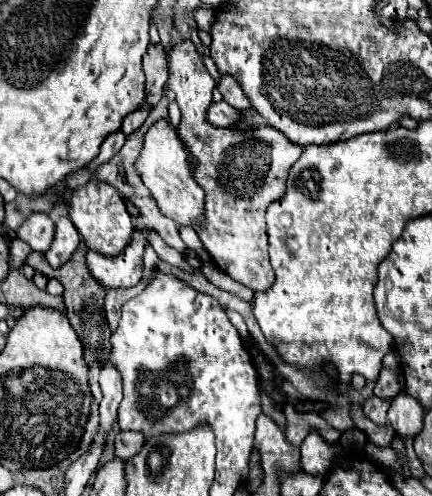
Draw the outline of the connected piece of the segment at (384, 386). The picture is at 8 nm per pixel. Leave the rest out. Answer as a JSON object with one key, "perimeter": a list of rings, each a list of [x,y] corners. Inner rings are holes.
{"perimeter":[[[383,368],[381,374],[379,374],[379,380],[375,384],[375,396],[379,398],[387,398],[391,400],[393,396],[397,396],[401,392],[401,380],[399,380],[399,374],[391,368]]]}

